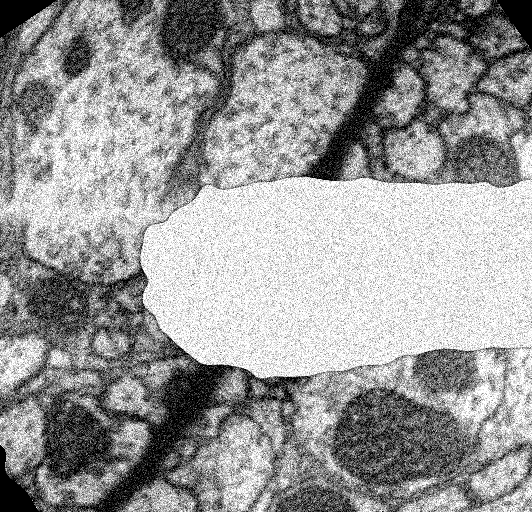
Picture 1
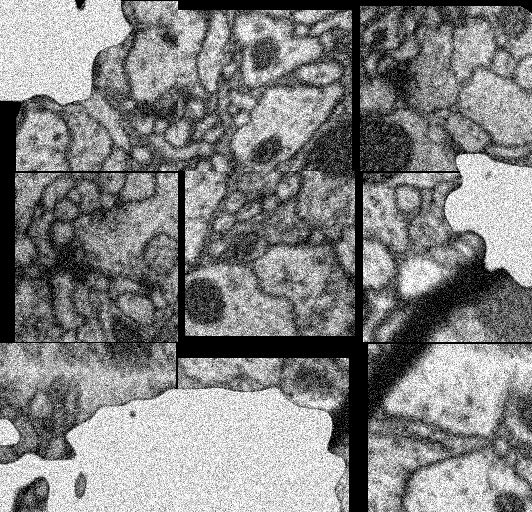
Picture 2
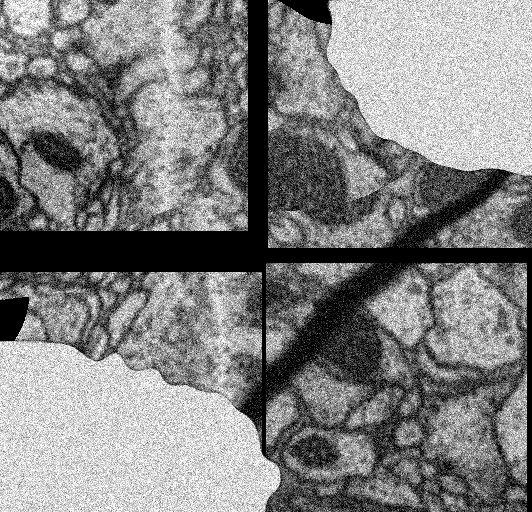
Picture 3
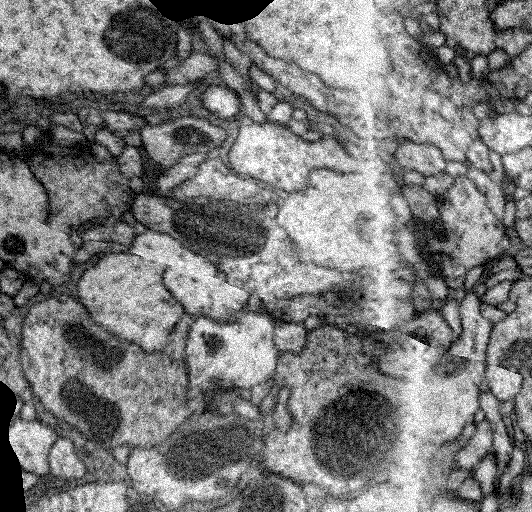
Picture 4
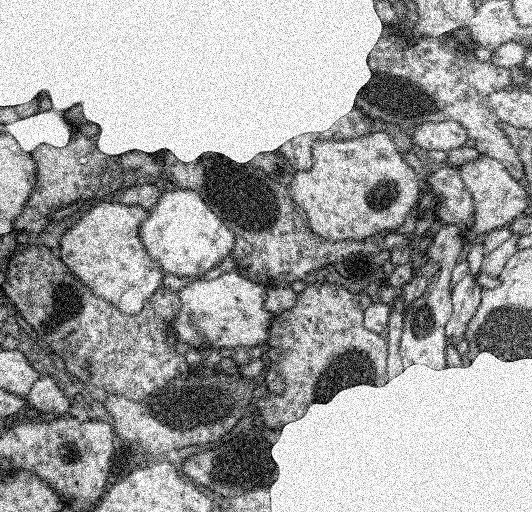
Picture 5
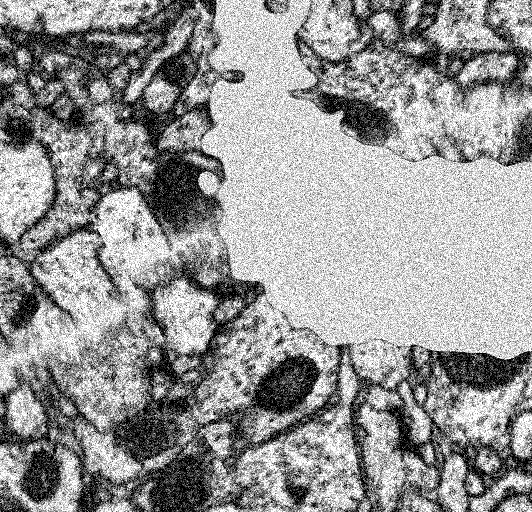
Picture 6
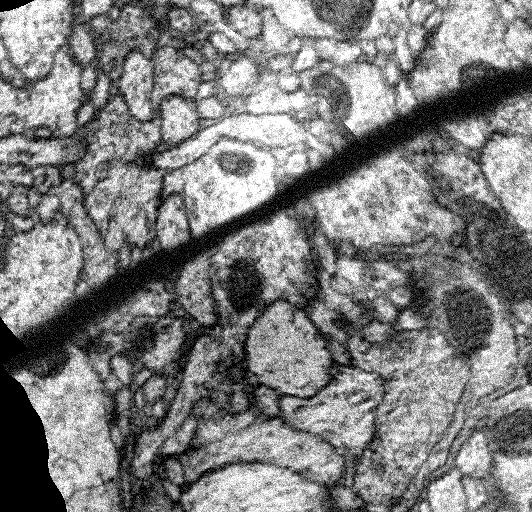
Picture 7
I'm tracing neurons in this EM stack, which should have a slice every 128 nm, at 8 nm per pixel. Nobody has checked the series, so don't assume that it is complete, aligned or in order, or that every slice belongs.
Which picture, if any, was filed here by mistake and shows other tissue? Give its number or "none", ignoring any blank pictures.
1

